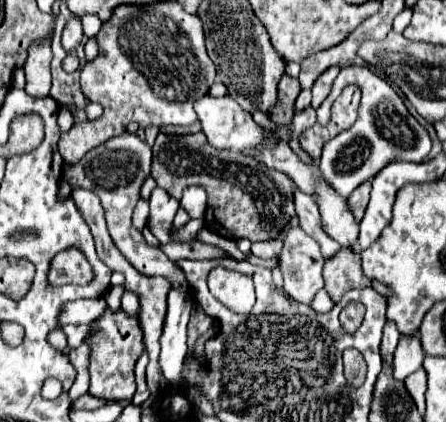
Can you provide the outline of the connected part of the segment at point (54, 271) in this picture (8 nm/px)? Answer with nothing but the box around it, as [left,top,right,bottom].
[47,249,94,287]

